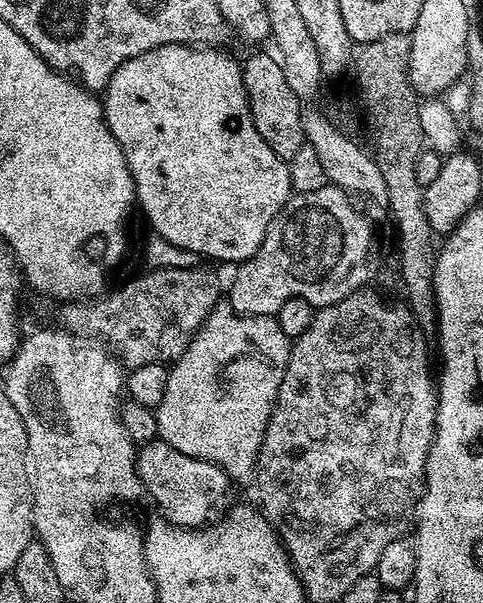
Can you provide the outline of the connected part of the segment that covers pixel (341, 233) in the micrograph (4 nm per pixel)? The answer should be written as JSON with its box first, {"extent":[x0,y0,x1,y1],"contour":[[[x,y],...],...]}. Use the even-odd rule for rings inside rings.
{"extent":[228,184,374,316],"contour":[[[332,184],[309,193],[294,193],[272,219],[258,252],[237,266],[228,296],[231,307],[240,315],[275,316],[292,296],[302,297],[319,309],[367,286],[374,231],[351,202],[348,192]]]}

